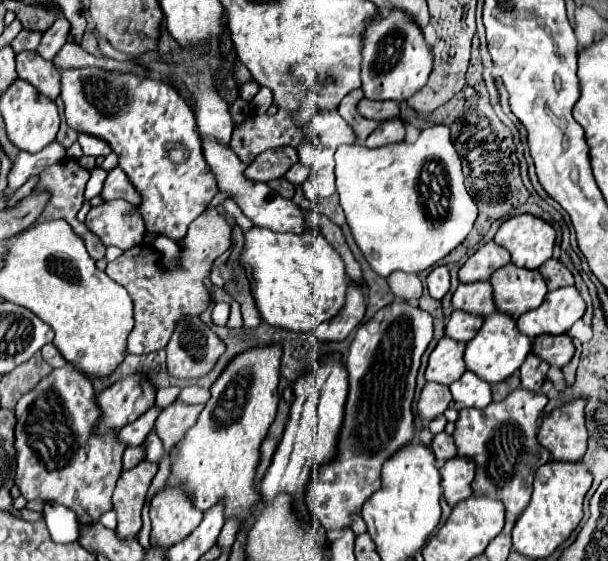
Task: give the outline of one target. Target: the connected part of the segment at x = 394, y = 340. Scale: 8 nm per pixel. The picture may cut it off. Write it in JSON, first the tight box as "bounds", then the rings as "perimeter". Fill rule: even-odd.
{"bounds":[308,299,432,531],"perimeter":[[[394,299],[384,309],[376,311],[376,315],[358,327],[356,337],[350,345],[350,353],[346,359],[350,393],[346,403],[344,431],[340,433],[340,453],[342,457],[332,463],[332,467],[324,467],[316,479],[312,479],[312,487],[308,491],[308,509],[318,525],[326,531],[342,529],[352,523],[350,515],[360,513],[364,501],[380,487],[380,467],[388,455],[398,451],[404,443],[410,443],[414,437],[414,417],[412,417],[412,399],[416,387],[416,373],[420,367],[420,357],[432,341],[432,315],[422,311],[414,301]]]}

